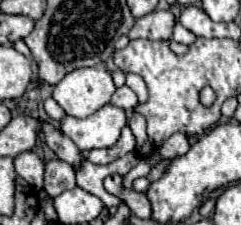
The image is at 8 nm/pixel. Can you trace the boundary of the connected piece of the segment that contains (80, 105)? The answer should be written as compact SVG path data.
M81 67L55 85L53 99L67 115L85 119L107 105L115 89L113 77L105 67Z

